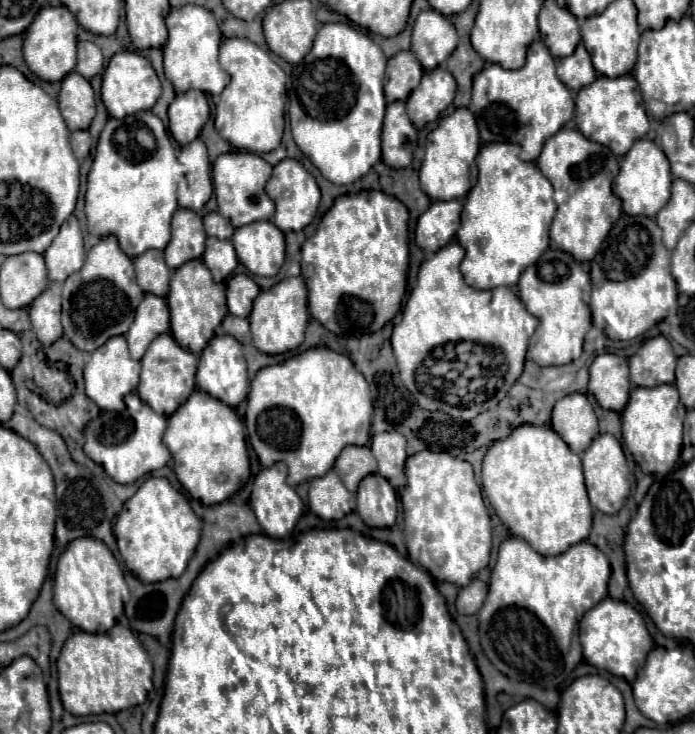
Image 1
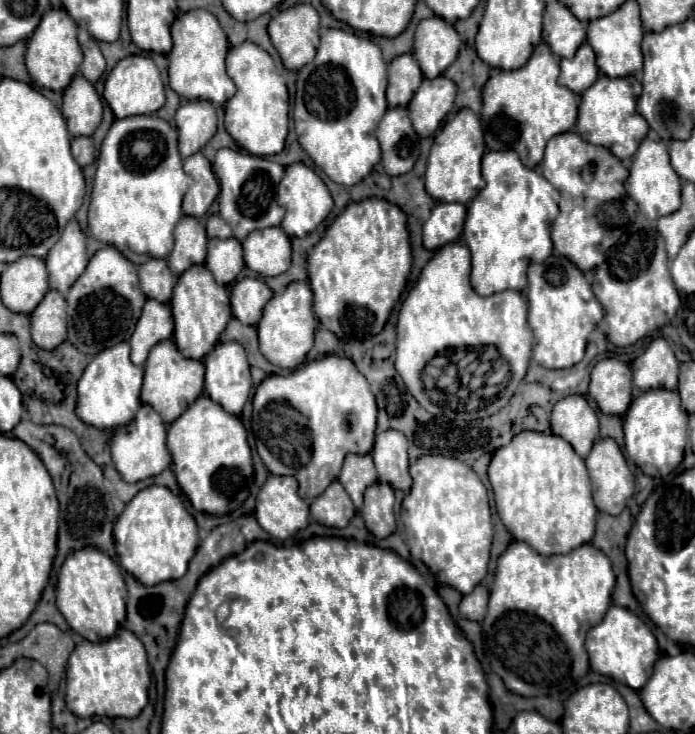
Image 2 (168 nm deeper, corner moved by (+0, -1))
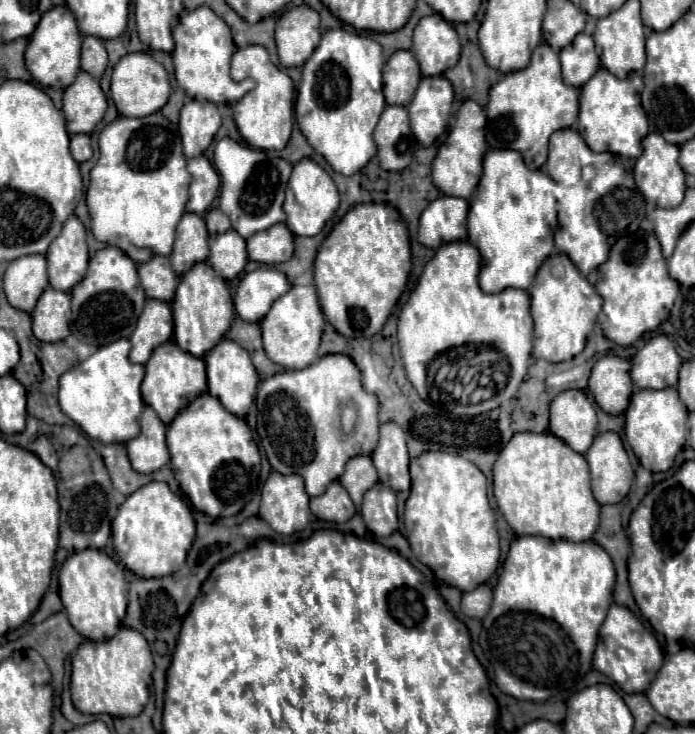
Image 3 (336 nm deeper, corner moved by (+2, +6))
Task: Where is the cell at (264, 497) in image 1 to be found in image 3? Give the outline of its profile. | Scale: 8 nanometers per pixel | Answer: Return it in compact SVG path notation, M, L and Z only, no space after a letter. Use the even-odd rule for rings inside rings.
M271 471L261 489L259 517L281 535L303 531L311 517L309 495L305 493L303 477L297 473L281 475Z

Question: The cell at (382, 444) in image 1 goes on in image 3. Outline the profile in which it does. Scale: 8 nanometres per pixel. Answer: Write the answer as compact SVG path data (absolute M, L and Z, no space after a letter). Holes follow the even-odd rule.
M389 421L379 427L379 443L371 453L371 459L379 471L379 479L393 487L393 491L407 491L411 485L409 455L405 445L405 431Z

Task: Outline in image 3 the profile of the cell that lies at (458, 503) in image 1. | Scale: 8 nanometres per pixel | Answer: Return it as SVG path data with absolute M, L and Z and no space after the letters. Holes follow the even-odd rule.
M427 451L411 461L411 493L405 501L405 535L421 563L433 569L437 579L459 587L463 593L485 583L499 565L499 535L495 513L487 497L485 475L467 459L443 451Z

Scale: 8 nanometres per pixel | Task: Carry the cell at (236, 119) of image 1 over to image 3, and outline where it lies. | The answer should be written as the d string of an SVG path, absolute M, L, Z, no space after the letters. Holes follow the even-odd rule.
M249 45L237 49L231 59L231 79L243 81L253 79L255 87L243 95L237 103L233 103L233 119L241 133L241 137L255 149L271 151L283 149L291 137L293 127L293 81L289 75L279 71L267 55L267 49L261 45Z

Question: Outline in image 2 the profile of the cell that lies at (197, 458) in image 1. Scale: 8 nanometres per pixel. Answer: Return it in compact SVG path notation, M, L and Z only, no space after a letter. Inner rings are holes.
M201 394L167 430L167 450L171 450L173 472L193 508L213 516L225 516L249 496L253 482L253 458L247 432L241 420L227 414L207 394Z

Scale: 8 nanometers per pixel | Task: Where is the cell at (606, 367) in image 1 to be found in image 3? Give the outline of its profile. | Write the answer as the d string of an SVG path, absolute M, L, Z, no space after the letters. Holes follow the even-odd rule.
M617 355L601 357L591 369L589 391L605 413L625 413L625 407L629 405L629 397L633 393L633 383L629 379L629 361Z

